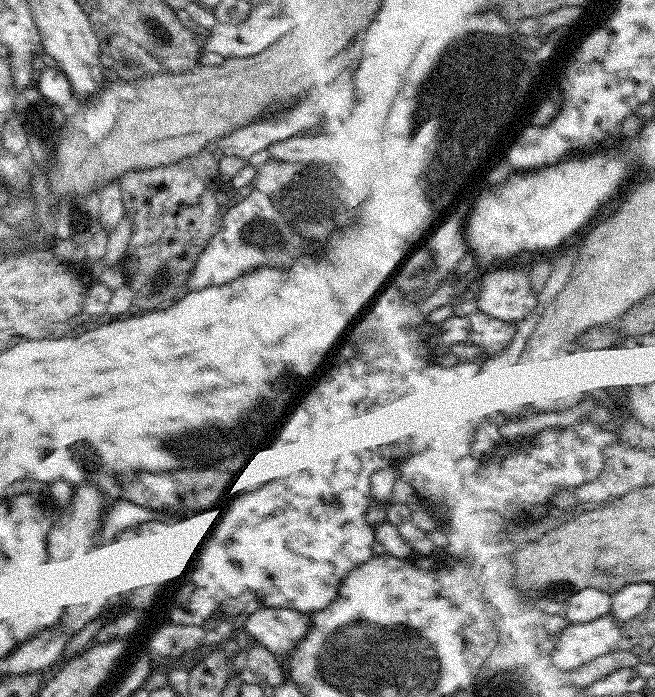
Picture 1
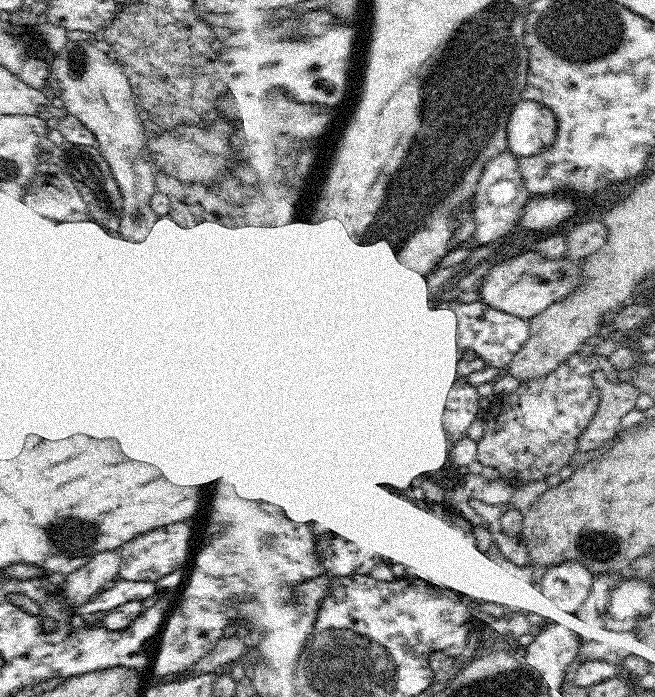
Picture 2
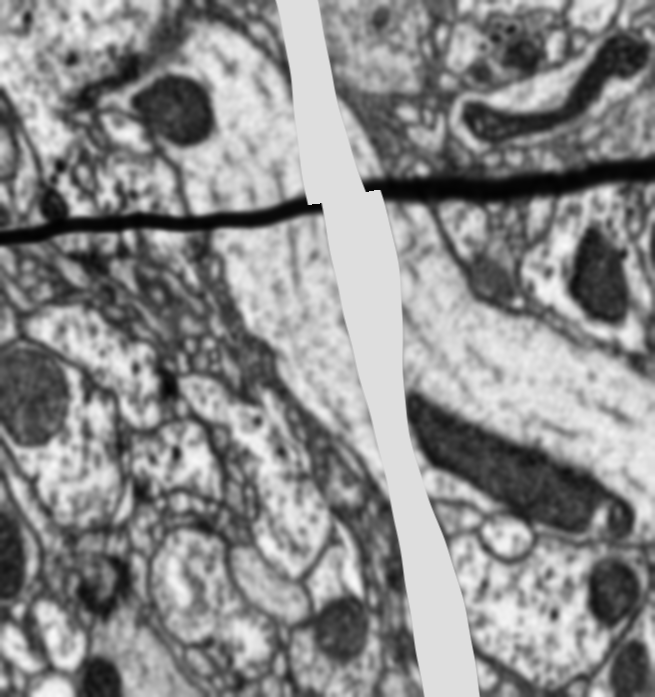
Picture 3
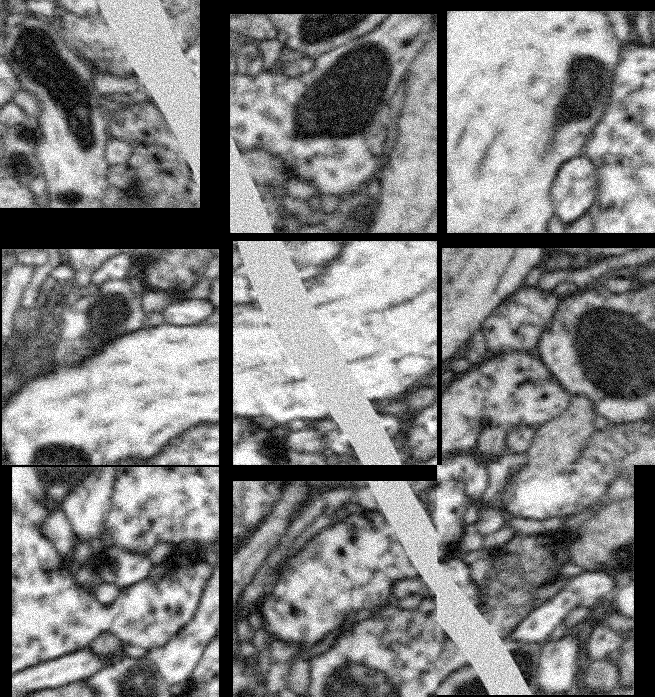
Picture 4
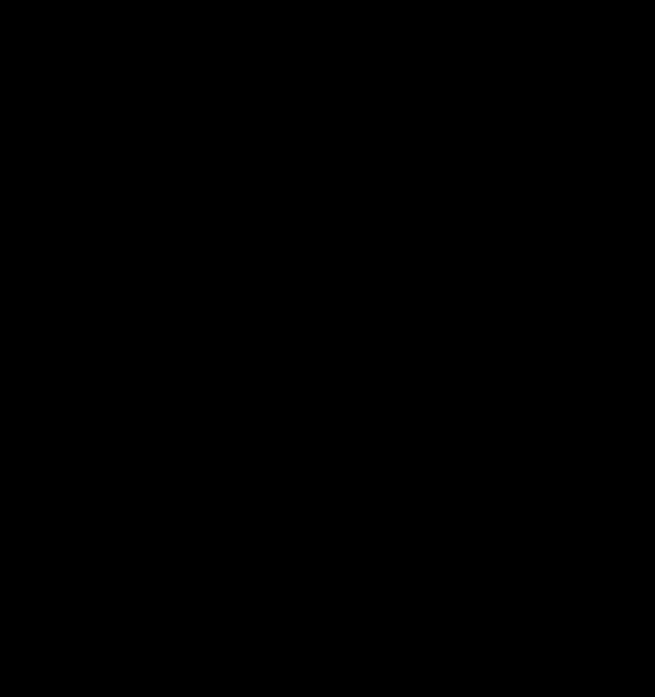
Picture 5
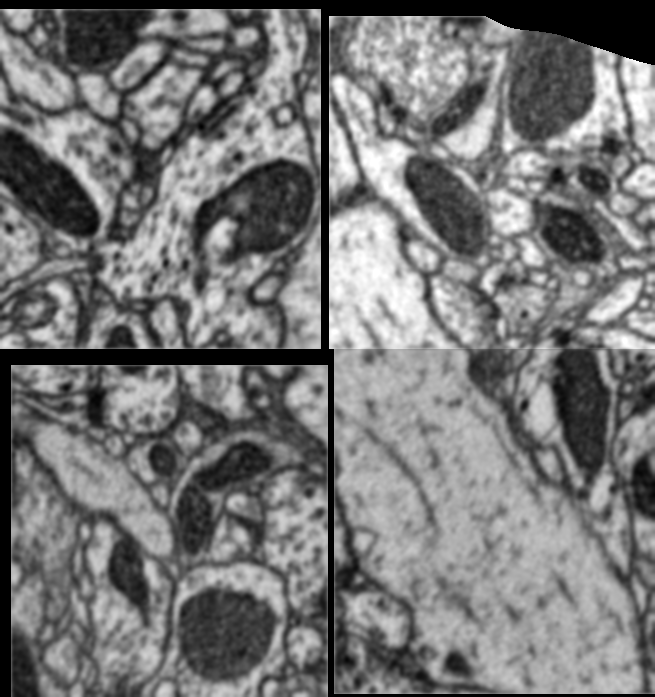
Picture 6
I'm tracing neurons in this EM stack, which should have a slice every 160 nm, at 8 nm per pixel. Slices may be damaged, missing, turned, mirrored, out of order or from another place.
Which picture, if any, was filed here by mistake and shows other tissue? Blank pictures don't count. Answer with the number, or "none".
none

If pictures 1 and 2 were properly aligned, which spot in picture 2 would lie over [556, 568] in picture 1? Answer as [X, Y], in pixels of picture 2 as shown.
[538, 535]

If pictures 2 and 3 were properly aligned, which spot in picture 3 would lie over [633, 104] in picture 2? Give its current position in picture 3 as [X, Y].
[542, 638]

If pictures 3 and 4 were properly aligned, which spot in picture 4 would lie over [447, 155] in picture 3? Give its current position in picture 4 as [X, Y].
[113, 264]

